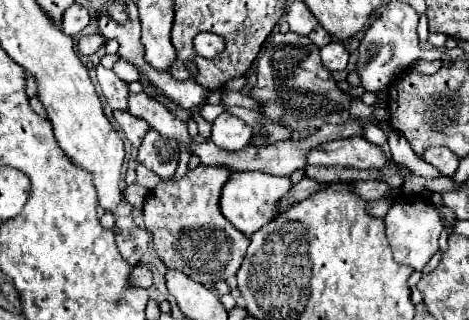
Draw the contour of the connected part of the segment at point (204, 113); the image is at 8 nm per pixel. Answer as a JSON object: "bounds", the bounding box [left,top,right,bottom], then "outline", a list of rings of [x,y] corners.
{"bounds":[200,103,226,123],"outline":[[[221,103],[218,105],[205,104],[201,109],[200,114],[205,120],[213,123],[217,116],[225,111],[226,108]]]}

